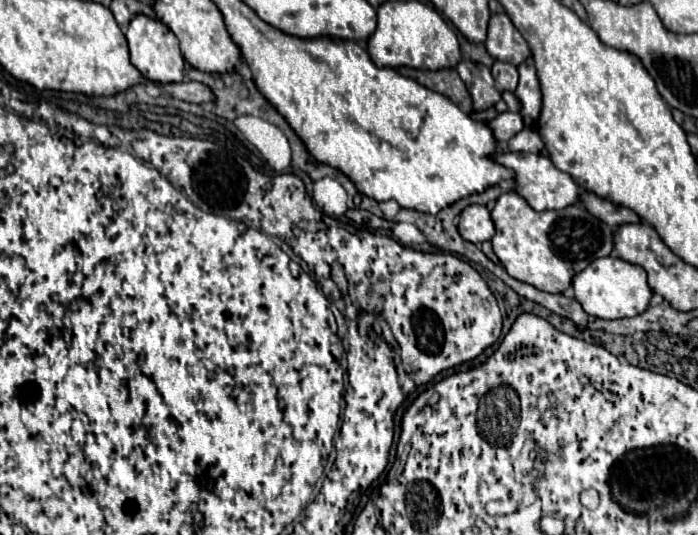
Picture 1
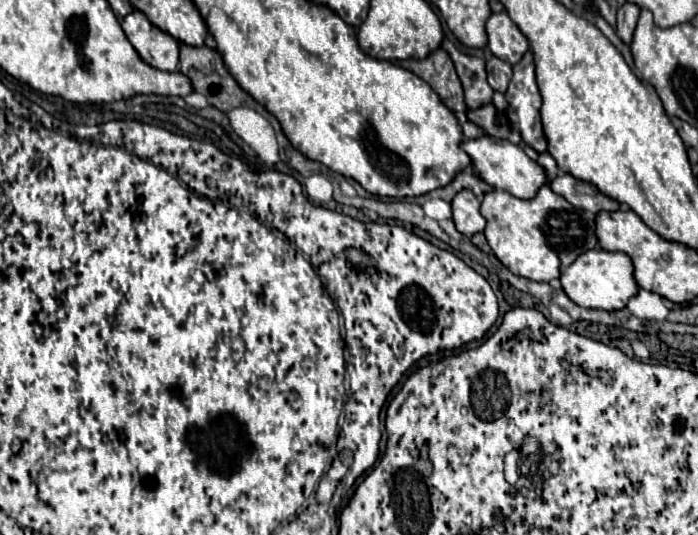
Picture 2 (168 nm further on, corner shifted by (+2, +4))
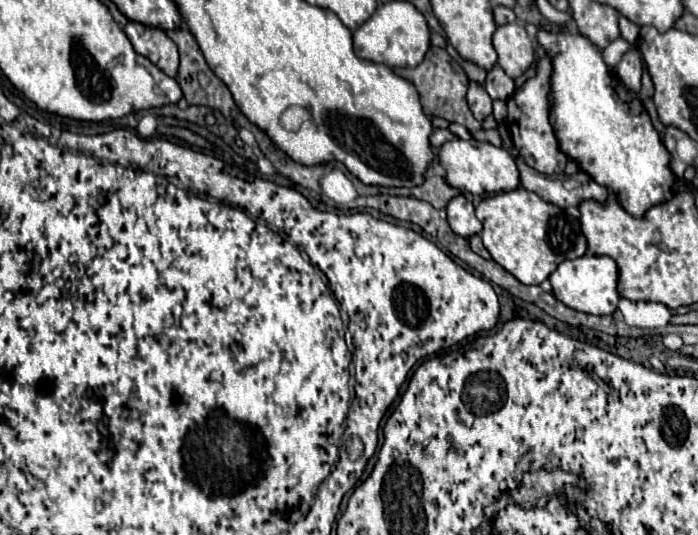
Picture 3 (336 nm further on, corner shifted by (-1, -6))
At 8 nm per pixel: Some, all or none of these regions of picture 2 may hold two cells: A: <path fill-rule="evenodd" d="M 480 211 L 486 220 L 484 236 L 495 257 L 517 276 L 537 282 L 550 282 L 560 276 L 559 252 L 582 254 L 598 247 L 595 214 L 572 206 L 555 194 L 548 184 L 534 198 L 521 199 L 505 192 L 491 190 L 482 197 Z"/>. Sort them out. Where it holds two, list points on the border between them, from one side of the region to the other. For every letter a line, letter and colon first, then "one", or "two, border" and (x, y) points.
A: one

